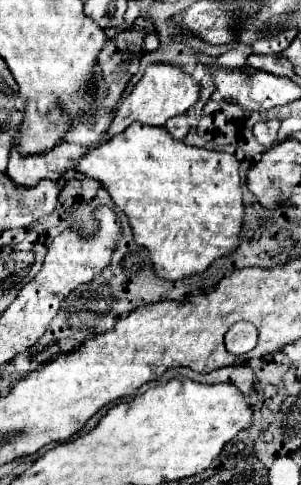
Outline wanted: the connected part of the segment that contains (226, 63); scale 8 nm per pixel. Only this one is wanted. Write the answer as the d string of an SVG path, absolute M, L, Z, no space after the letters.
M235 45L231 51L227 51L225 55L217 57L217 67L219 69L233 69L233 67L243 67L245 59L251 55L249 47L243 45Z

